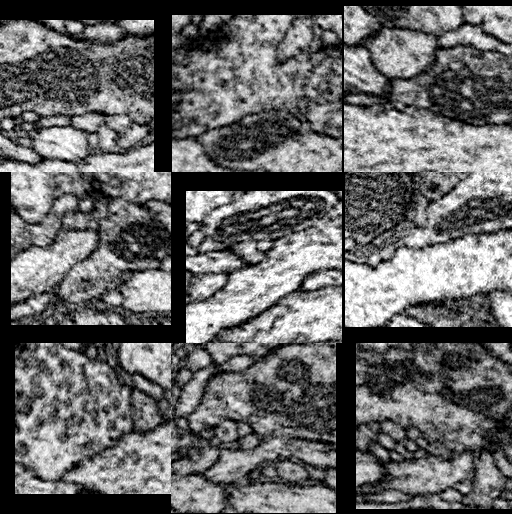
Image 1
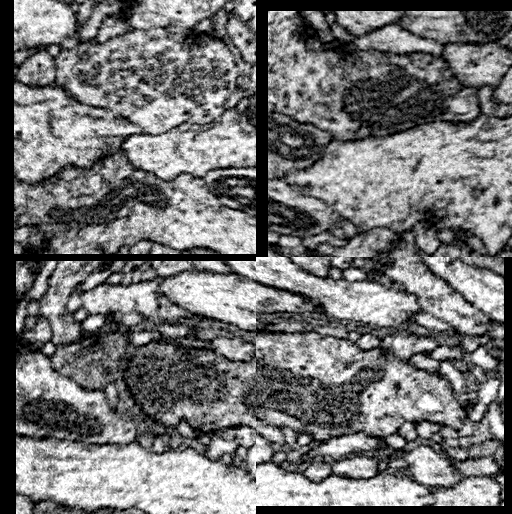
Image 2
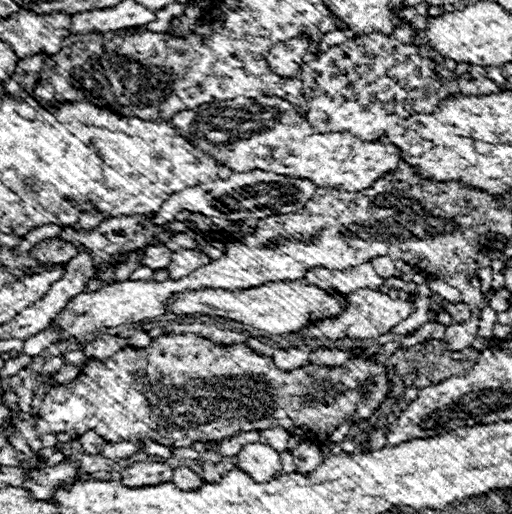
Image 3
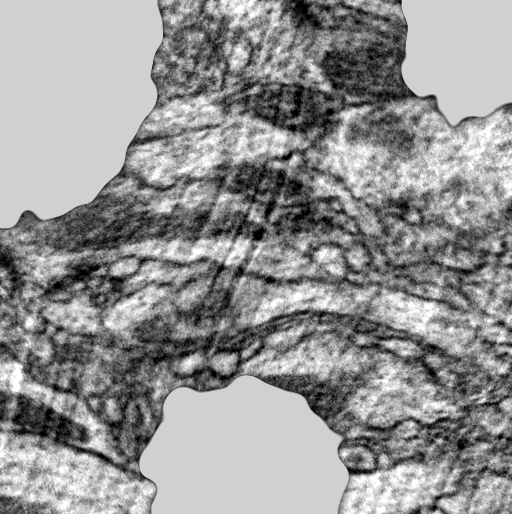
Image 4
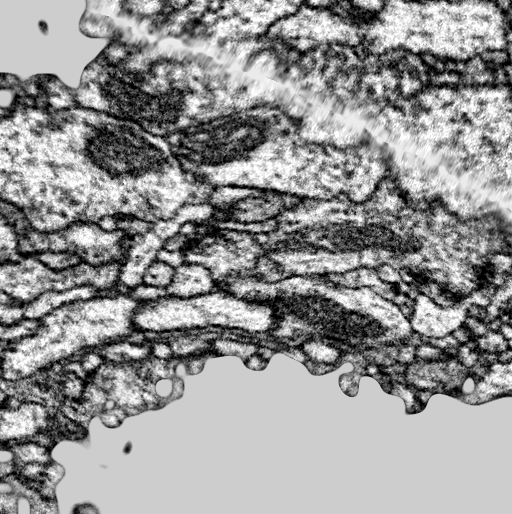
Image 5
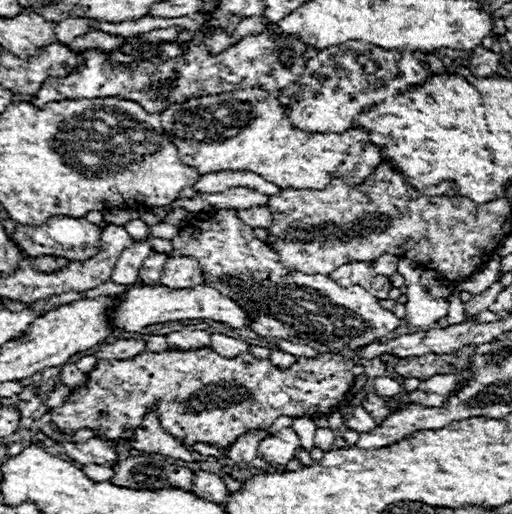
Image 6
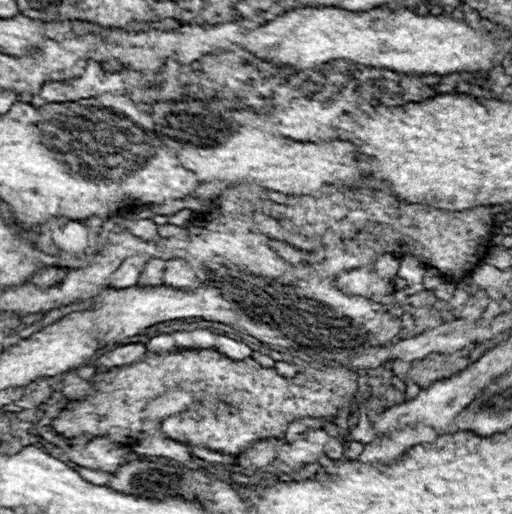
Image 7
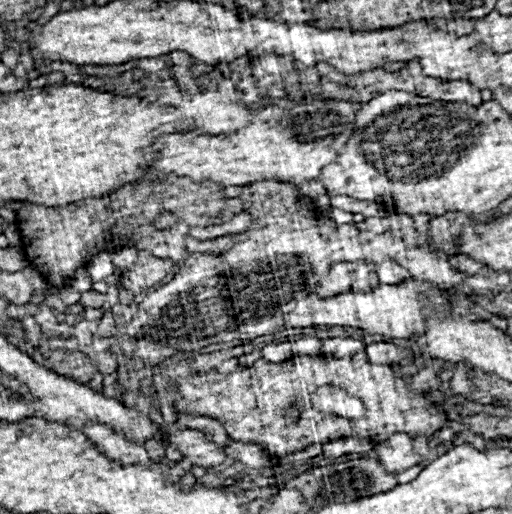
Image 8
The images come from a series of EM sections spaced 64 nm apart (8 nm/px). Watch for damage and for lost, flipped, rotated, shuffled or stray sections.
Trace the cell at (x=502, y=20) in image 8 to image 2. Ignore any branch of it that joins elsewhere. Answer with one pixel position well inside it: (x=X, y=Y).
(x=477, y=66)

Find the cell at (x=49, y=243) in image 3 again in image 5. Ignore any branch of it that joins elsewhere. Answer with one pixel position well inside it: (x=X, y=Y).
(x=61, y=262)

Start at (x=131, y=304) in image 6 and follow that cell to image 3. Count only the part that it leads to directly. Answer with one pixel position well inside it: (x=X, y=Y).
(x=282, y=308)

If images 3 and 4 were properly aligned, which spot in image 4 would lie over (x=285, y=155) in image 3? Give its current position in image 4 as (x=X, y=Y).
(x=239, y=142)

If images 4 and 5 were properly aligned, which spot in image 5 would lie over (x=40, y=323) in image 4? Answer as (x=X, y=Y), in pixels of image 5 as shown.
(x=467, y=328)

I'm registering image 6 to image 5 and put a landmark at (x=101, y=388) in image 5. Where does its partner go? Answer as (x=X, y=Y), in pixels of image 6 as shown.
(x=86, y=386)

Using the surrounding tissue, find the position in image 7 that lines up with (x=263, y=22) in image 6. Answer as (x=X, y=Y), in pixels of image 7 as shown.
(x=235, y=31)

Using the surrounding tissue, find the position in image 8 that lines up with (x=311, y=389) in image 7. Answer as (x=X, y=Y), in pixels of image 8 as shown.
(x=200, y=385)

